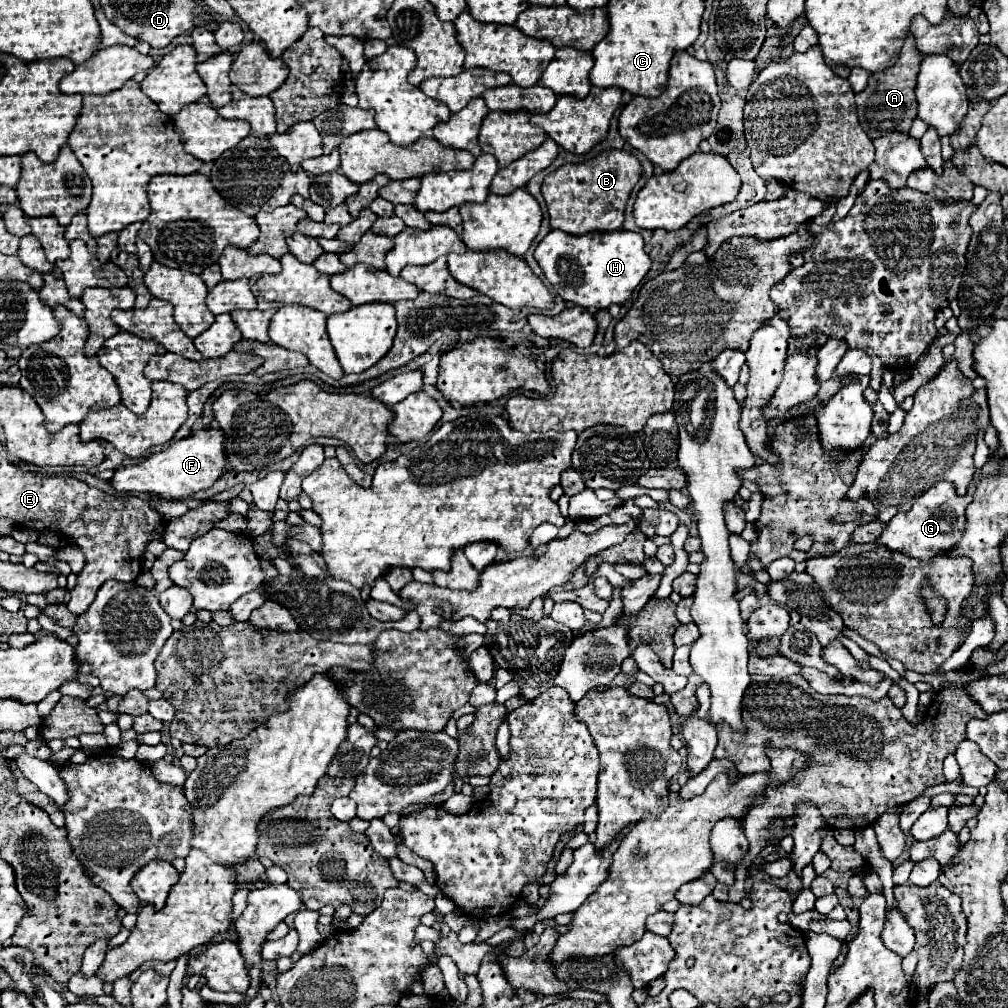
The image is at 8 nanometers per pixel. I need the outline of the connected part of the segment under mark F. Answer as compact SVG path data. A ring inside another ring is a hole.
M201 429L181 441L173 441L167 449L149 455L143 463L117 469L109 483L121 493L151 493L165 499L187 499L197 491L209 489L223 475L227 467L223 441L225 435L219 429Z

